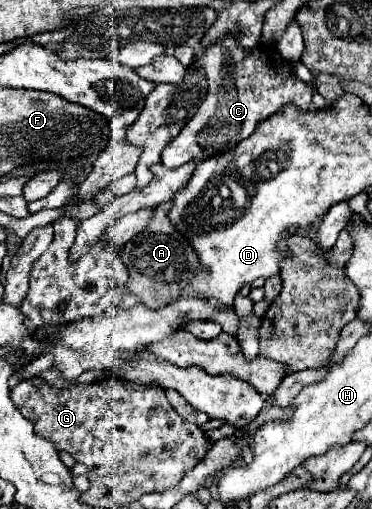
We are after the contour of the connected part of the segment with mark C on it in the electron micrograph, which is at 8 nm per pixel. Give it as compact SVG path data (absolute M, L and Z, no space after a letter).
M227 33L221 41L211 43L195 63L209 85L209 91L199 105L193 119L181 129L161 153L161 163L167 169L177 169L189 161L203 161L221 155L249 137L259 121L275 115L283 105L297 105L307 111L313 101L313 87L303 83L293 67L285 65L285 59L275 47L245 49L239 39Z

